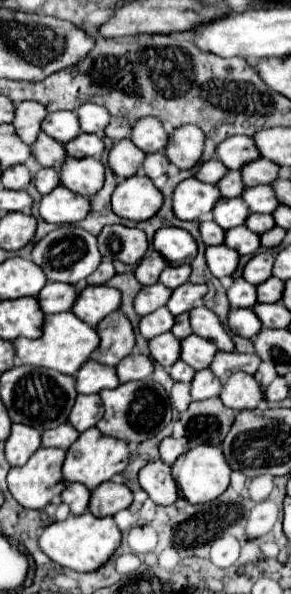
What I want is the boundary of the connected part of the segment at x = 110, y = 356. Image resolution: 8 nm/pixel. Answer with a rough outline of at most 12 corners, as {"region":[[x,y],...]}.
{"region":[[117,311],[97,325],[91,359],[117,365],[133,351],[129,319]]}

